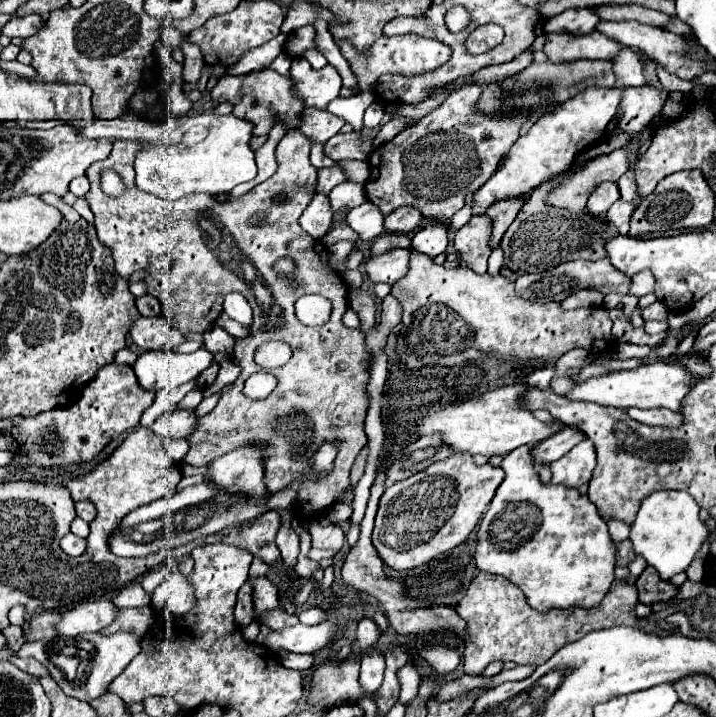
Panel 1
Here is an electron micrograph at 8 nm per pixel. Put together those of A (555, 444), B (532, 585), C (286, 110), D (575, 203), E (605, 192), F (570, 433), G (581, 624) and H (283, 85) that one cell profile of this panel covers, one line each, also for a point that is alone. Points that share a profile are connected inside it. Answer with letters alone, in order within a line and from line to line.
A F
B
C H
D
E
G

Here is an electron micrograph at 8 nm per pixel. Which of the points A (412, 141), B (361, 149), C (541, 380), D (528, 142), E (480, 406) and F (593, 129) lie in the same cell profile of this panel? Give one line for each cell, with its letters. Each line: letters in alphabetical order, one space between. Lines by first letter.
A
B
C
D F
E

